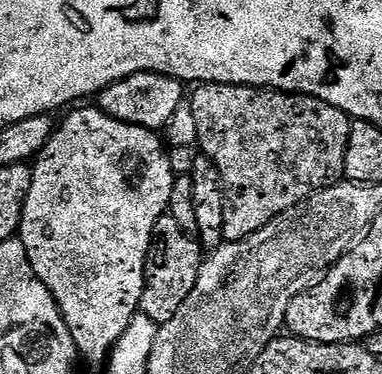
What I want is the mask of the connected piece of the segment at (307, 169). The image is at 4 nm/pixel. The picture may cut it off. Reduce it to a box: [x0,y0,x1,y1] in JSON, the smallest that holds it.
[191,82,351,242]

